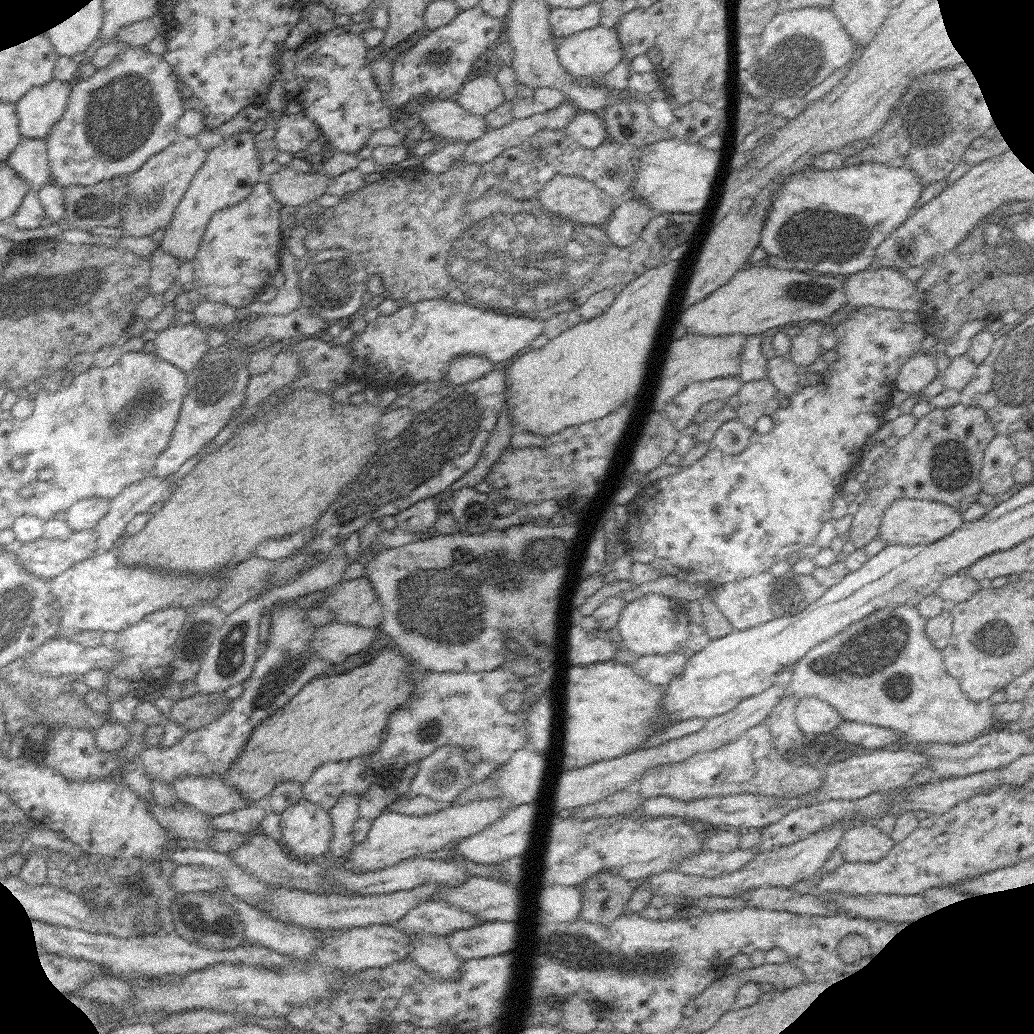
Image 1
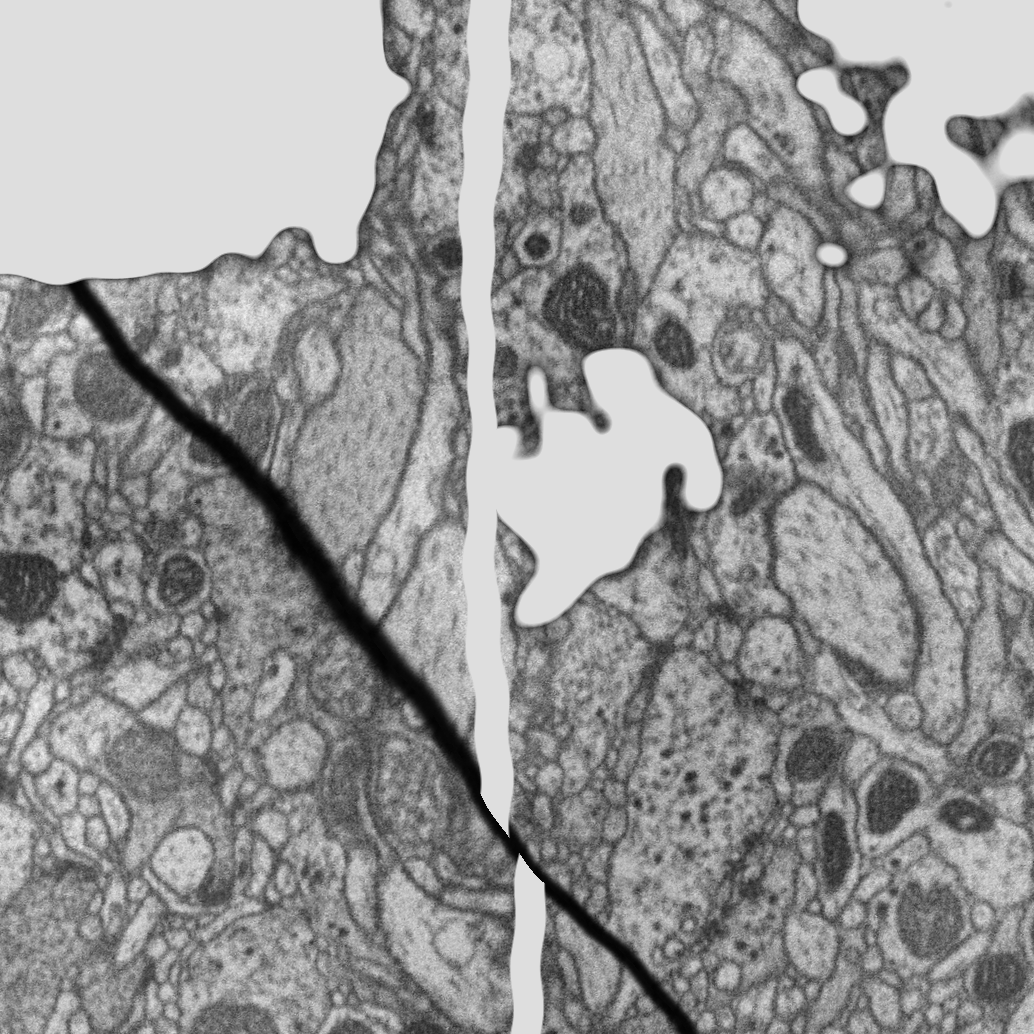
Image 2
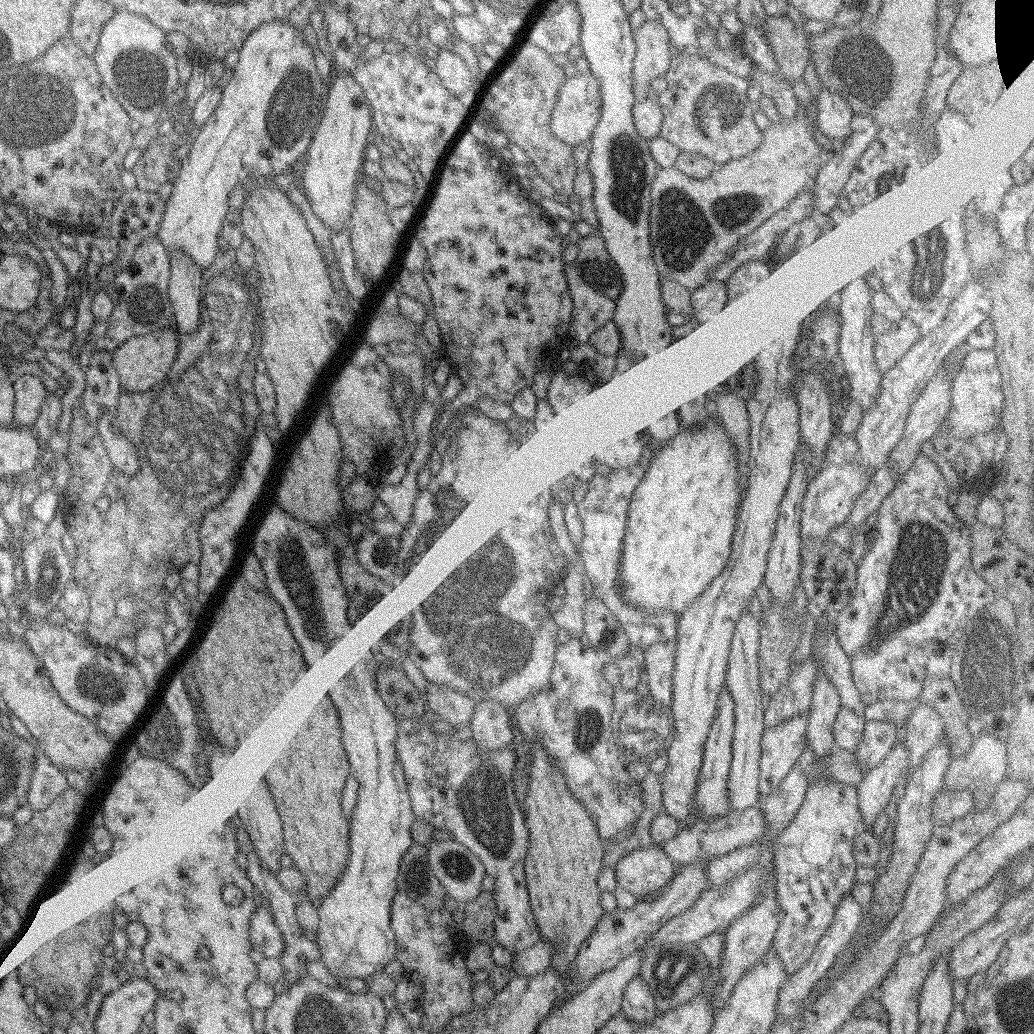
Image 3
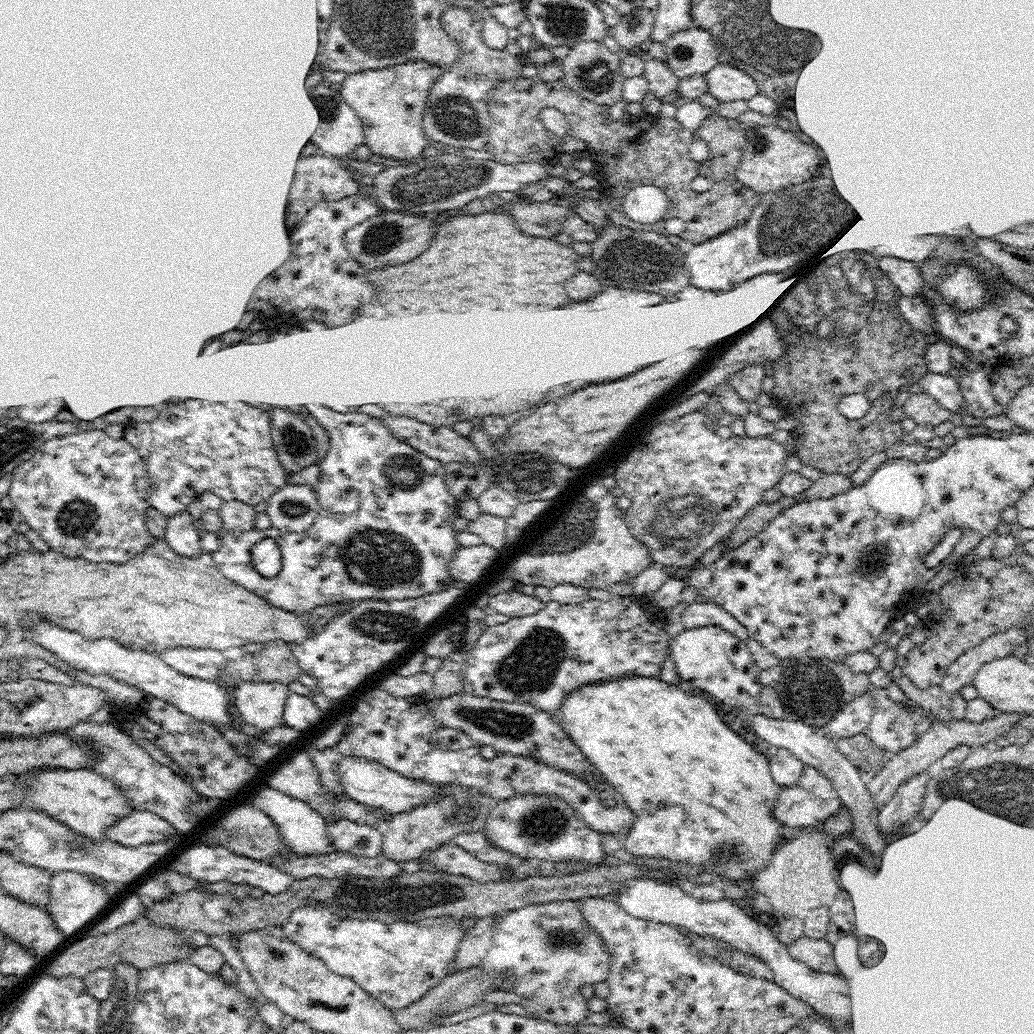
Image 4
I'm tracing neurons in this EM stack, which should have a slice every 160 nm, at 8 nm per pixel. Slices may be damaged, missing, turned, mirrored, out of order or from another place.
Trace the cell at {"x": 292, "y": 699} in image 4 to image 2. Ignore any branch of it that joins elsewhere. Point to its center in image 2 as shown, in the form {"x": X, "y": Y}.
{"x": 744, "y": 229}

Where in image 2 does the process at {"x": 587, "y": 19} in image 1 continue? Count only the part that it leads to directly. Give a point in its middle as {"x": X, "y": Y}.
{"x": 137, "y": 932}

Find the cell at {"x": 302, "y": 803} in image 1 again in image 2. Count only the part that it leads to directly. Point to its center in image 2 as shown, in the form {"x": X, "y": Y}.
{"x": 725, "y": 192}

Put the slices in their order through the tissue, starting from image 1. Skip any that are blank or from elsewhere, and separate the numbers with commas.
1, 3, 2, 4

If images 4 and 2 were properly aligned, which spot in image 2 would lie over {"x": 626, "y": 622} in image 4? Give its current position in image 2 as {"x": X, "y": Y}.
{"x": 731, "y": 580}

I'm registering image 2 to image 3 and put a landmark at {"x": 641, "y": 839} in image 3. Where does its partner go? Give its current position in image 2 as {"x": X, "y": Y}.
{"x": 721, "y": 237}

